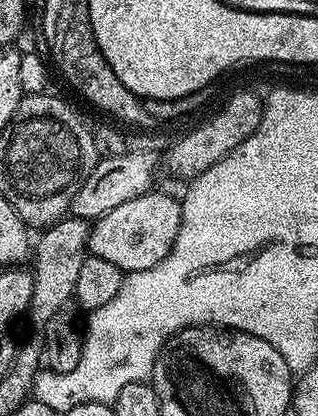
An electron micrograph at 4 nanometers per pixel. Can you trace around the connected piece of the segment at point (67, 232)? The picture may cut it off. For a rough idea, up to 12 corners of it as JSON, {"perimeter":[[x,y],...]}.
{"perimeter":[[90,222],[48,226],[31,261],[31,324],[48,326],[87,256]]}

